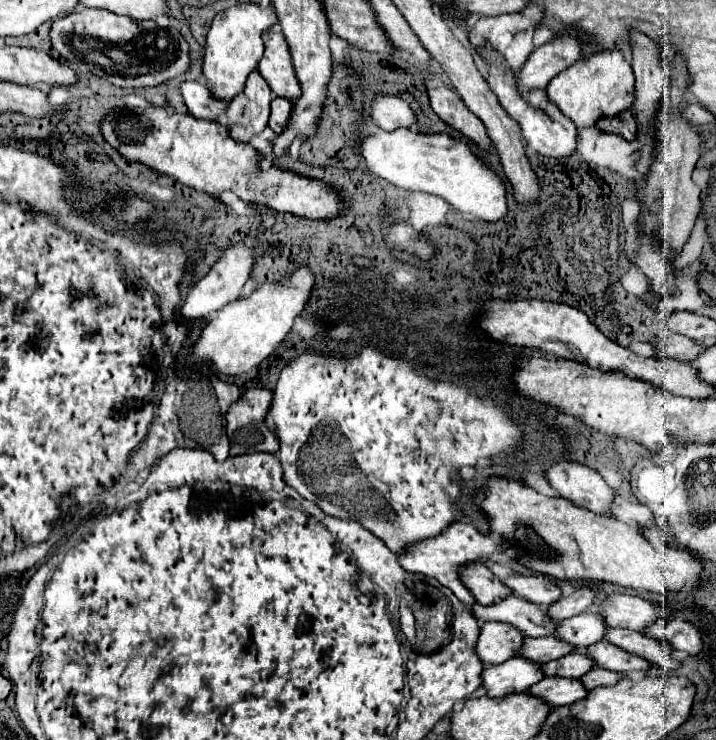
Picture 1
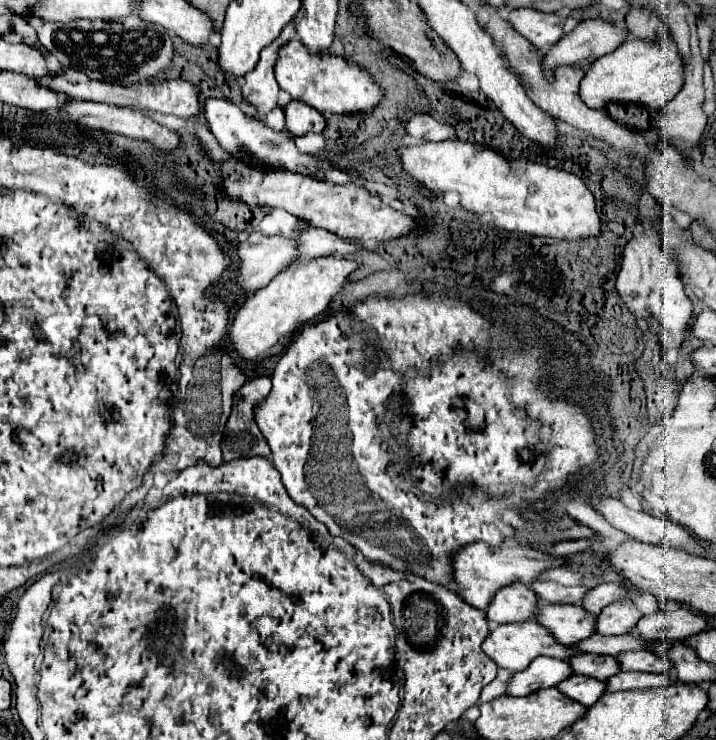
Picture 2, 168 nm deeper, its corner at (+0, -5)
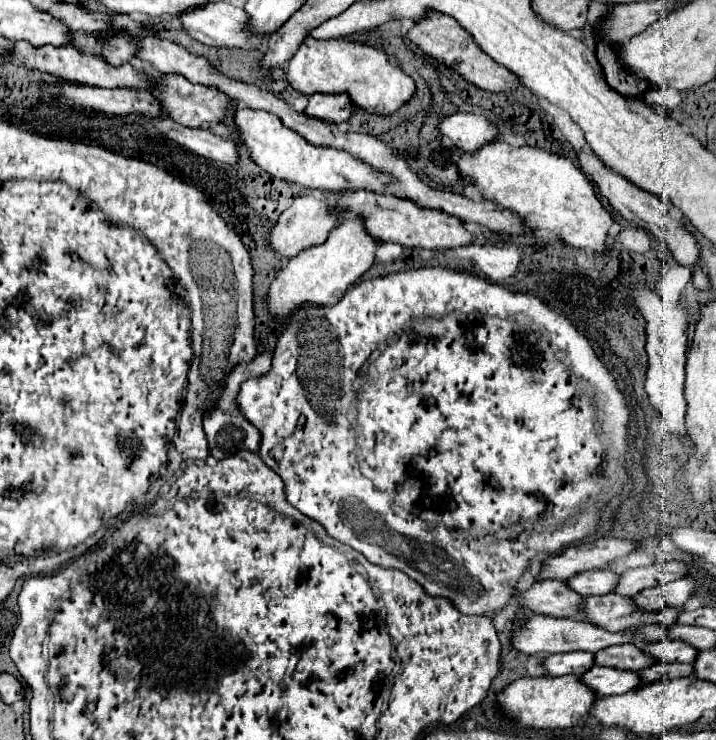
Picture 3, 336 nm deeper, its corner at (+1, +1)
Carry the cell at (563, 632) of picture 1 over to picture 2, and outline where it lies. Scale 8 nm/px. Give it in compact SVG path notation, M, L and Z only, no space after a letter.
M614 602L598 614L598 634L626 634L634 630L642 612L632 602Z

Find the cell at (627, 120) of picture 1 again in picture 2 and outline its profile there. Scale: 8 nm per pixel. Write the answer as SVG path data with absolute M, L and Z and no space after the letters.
M606 106L606 112L620 124L636 128L640 132L650 128L650 112L642 106Z

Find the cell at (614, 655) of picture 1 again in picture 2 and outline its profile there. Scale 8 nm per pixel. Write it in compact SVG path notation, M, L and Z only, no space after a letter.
M650 650L640 652L622 652L616 656L622 670L636 670L636 672L658 672L668 674L672 670L672 662L668 658L658 658L658 654Z

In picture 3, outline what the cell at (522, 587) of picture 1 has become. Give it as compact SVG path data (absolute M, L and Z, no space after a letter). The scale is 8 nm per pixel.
M589 570L579 572L565 580L565 584L575 590L581 596L595 596L595 594L609 594L613 590L613 584L617 582L617 576L609 570Z

